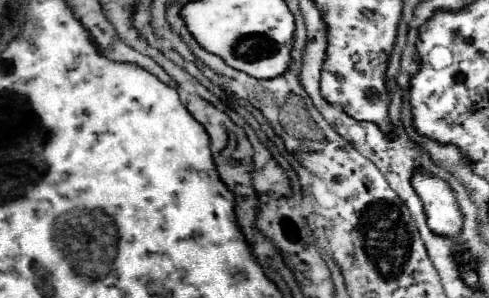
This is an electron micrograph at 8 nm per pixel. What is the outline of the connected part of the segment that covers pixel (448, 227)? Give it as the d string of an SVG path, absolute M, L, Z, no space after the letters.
M414 174L412 184L420 200L424 202L428 226L432 228L432 232L456 236L462 228L462 214L448 184L444 180L422 174Z

